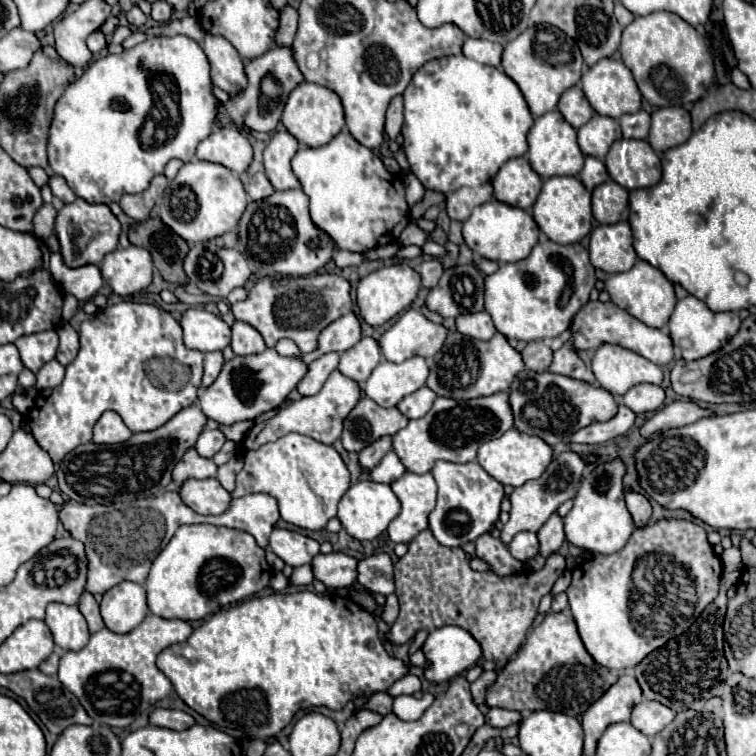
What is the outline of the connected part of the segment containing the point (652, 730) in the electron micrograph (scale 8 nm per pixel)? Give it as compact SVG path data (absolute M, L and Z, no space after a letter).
M651 700L639 702L631 714L631 724L637 730L641 730L647 738L653 738L655 734L659 734L673 720L675 720L675 712L671 708Z

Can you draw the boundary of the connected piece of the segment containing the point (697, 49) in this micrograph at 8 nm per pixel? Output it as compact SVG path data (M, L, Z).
M653 12L649 16L637 16L621 36L619 46L621 58L625 66L633 72L633 78L641 90L641 96L651 106L685 106L697 102L713 82L713 58L709 54L705 38L687 22L683 22L677 14L671 12Z

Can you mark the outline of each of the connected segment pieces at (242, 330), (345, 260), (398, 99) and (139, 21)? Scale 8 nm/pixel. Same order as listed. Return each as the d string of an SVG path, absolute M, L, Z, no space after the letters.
M235 322L231 326L233 336L231 336L231 348L237 356L247 356L247 354L259 354L265 350L265 342L261 338L261 334L245 324L245 322Z
M339 250L335 254L336 266L343 269L348 266L359 266L365 260L365 254L361 252L349 252L349 250Z
M395 96L387 108L387 120L385 120L385 132L391 140L397 138L403 126L403 96Z
M133 6L129 12L127 12L127 20L129 20L129 26L133 28L141 28L147 20L147 16L139 10L139 6Z

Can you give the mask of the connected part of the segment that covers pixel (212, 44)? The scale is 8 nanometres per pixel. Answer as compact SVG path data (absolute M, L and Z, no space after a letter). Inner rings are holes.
M205 34L203 52L211 62L211 78L215 86L229 92L231 96L247 88L247 74L243 60L229 40L225 40L223 36Z

